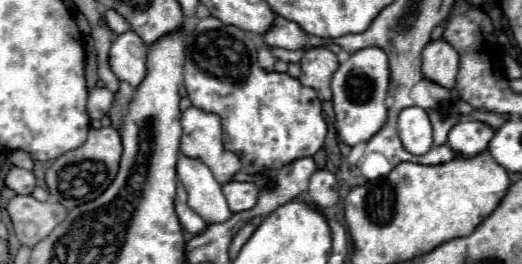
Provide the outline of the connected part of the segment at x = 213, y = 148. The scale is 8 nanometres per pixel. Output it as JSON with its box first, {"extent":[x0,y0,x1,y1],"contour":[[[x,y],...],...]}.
{"extent":[181,108,241,184],"contour":[[[187,108],[181,116],[181,126],[183,126],[183,136],[181,136],[181,154],[187,158],[197,158],[201,160],[217,178],[219,184],[227,184],[233,180],[233,176],[239,172],[241,162],[235,154],[225,152],[223,142],[221,142],[221,120],[217,118],[217,114],[209,114],[209,112],[201,112],[197,108]]]}

